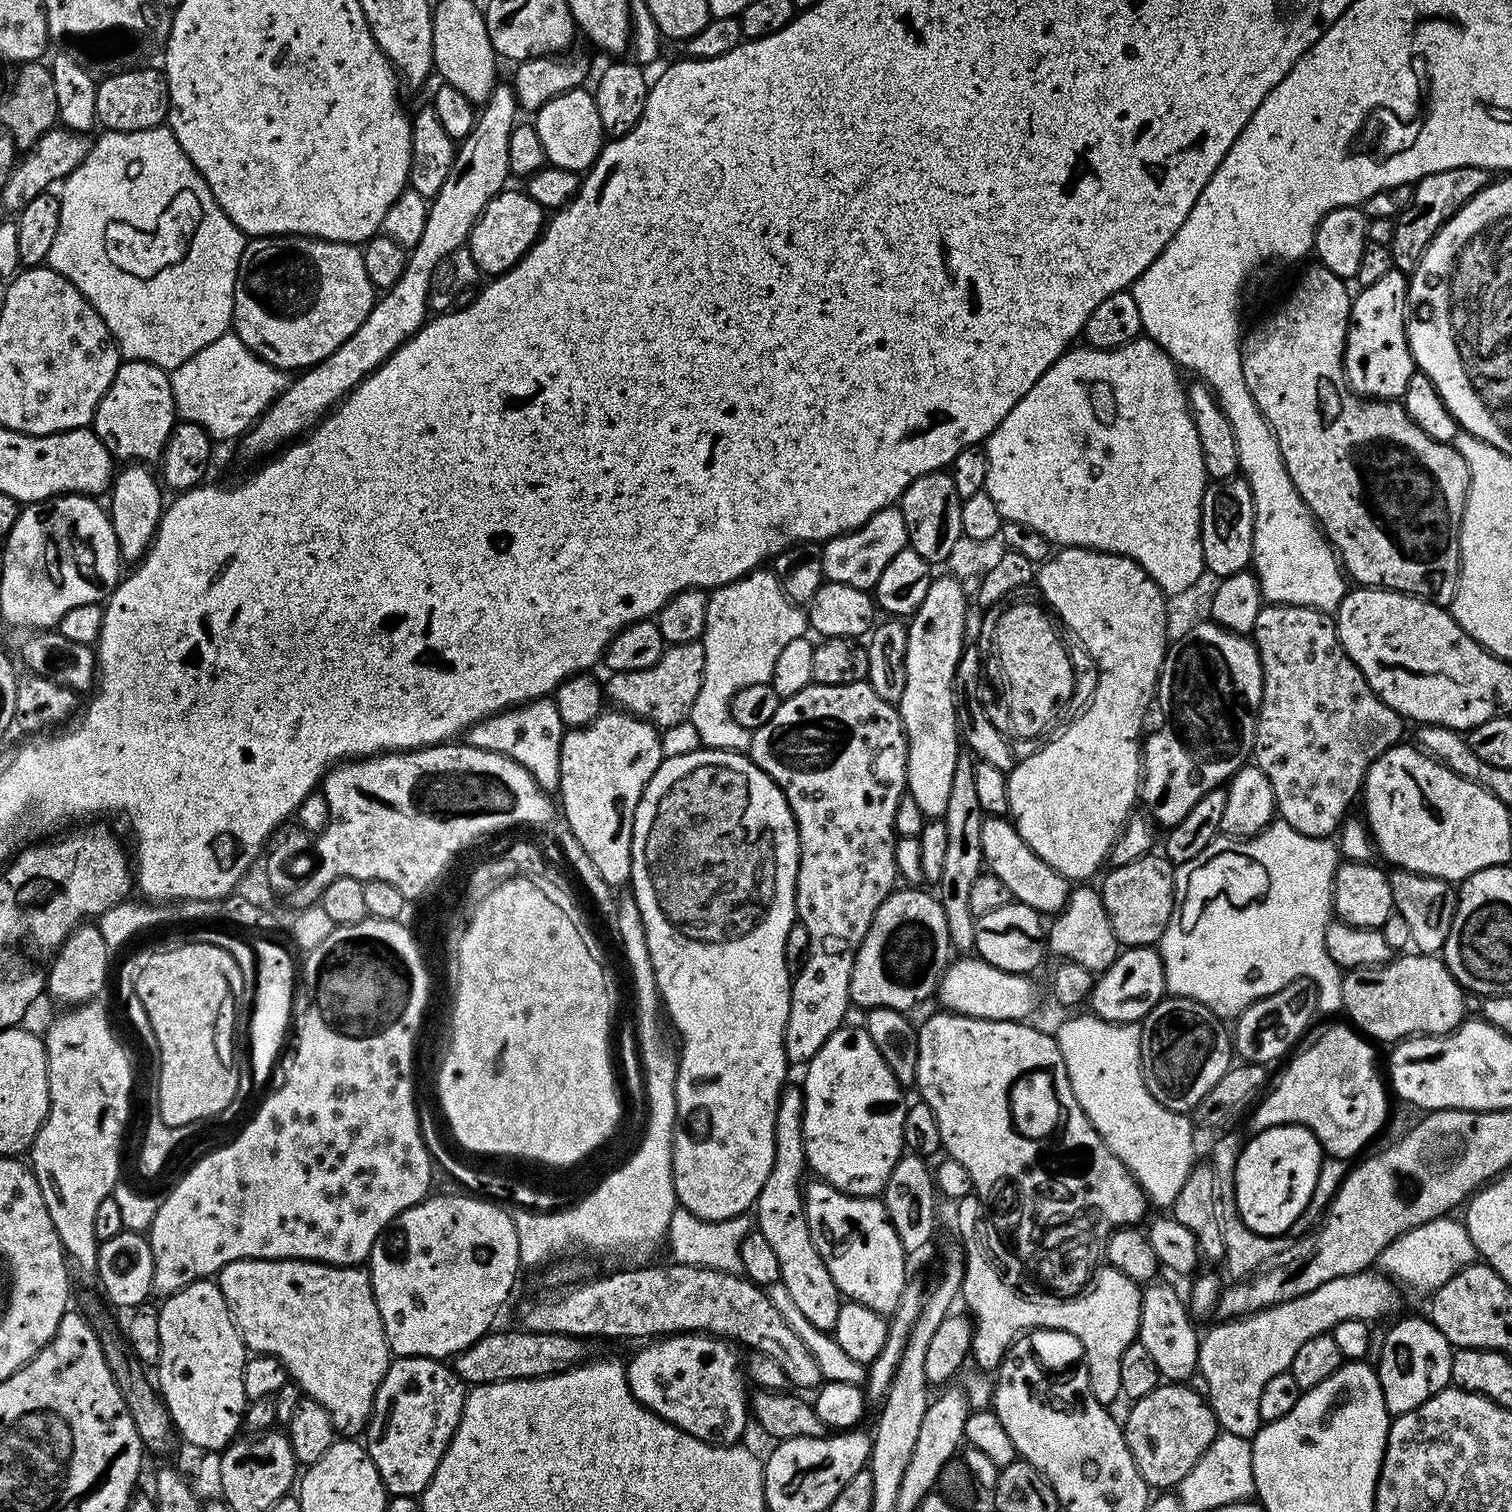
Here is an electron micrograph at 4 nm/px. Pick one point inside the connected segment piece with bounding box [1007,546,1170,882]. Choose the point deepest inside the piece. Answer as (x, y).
(1068, 801)

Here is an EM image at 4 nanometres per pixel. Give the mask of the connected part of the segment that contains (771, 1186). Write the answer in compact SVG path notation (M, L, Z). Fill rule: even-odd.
M788 1086L780 1093L780 1101L776 1104L774 1146L774 1166L770 1170L770 1178L766 1178L766 1186L762 1186L756 1199L754 1224L762 1238L770 1242L774 1255L778 1258L780 1283L786 1286L786 1291L798 1305L798 1310L802 1310L806 1322L812 1323L818 1330L831 1333L834 1322L838 1322L842 1297L834 1286L834 1278L830 1278L830 1270L826 1270L826 1262L822 1262L810 1238L804 1213L804 1093L799 1087Z

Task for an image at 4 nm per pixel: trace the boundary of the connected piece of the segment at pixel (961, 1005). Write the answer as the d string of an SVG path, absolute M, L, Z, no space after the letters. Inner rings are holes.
M964 954L953 959L944 971L944 977L940 979L938 989L938 1000L949 1012L959 1012L961 1016L973 1016L983 1020L1019 1020L1021 1022L1029 1019L1028 1015L1036 1008L1036 988L1031 984L1027 975L1018 972L1003 972L986 961L972 954Z

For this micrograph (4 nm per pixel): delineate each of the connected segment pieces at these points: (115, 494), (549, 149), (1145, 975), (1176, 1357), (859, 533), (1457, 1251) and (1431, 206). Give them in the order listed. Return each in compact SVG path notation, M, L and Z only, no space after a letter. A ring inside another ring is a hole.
M132 462L113 475L110 485L112 501L106 504L106 511L111 517L114 535L117 538L121 561L139 562L143 560L148 548L156 538L156 531L163 516L166 500L160 497L162 484L152 477L151 467L140 462Z
M583 87L572 88L543 104L534 113L534 123L538 138L542 138L545 161L554 168L565 168L577 174L587 173L606 143L604 127L598 118L598 106L594 106L591 91Z
M1124 948L1116 961L1108 969L1099 973L1098 979L1092 985L1090 997L1091 1011L1099 1019L1109 1020L1115 1024L1134 1024L1143 1021L1144 1015L1159 1002L1165 999L1166 989L1164 987L1164 964L1160 961L1159 951L1151 948Z
M1152 1282L1143 1289L1140 1297L1140 1331L1138 1333L1138 1342L1146 1346L1146 1350L1154 1357L1154 1362L1158 1365L1161 1377L1168 1382L1188 1382L1191 1376L1194 1377L1198 1372L1200 1363L1200 1341L1201 1337L1196 1336L1196 1328L1193 1317L1188 1311L1185 1297L1179 1296L1168 1284L1161 1282Z
M899 507L883 508L860 528L833 536L823 545L821 554L823 579L865 590L875 589L882 570L886 570L886 562L890 562L890 558L894 558L898 550L906 547L908 547L906 522L902 519Z
M1456 1218L1431 1220L1406 1234L1402 1234L1381 1254L1378 1264L1389 1277L1408 1284L1417 1284L1425 1294L1431 1294L1441 1288L1458 1270L1467 1264L1477 1263L1478 1253L1470 1238L1467 1227ZM1397 1276L1397 1277L1396 1277ZM1400 1279L1400 1280L1399 1280Z
M1458 166L1454 170L1438 170L1415 181L1410 206L1394 220L1390 245L1393 265L1400 266L1403 260L1409 262L1419 260L1442 225L1489 183L1489 169L1470 166Z

